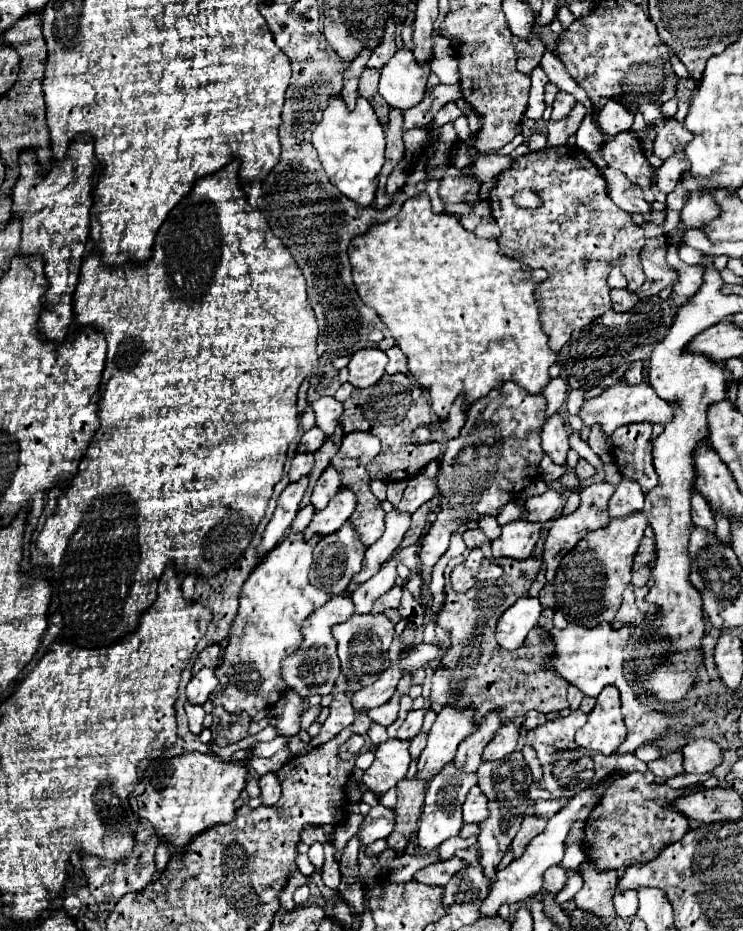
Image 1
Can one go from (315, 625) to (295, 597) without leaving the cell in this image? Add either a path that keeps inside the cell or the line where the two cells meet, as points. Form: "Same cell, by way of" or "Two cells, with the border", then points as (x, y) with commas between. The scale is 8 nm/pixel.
Two cells, with the border (289, 655), (297, 653), (301, 646), (301, 641), (304, 641), (304, 635), (302, 634), (303, 623), (317, 609), (327, 604), (332, 596)

